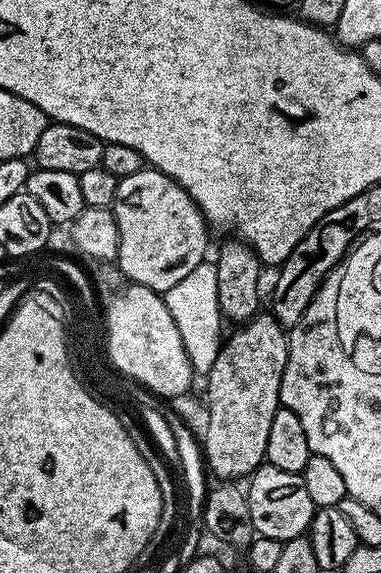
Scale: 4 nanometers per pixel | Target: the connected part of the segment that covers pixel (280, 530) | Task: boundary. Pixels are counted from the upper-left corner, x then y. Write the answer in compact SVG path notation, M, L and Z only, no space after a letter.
M266 462L251 473L247 483L249 521L253 523L256 535L284 542L308 533L315 509L311 494L307 494L307 486L303 486L300 472L279 470L279 466L271 466Z

